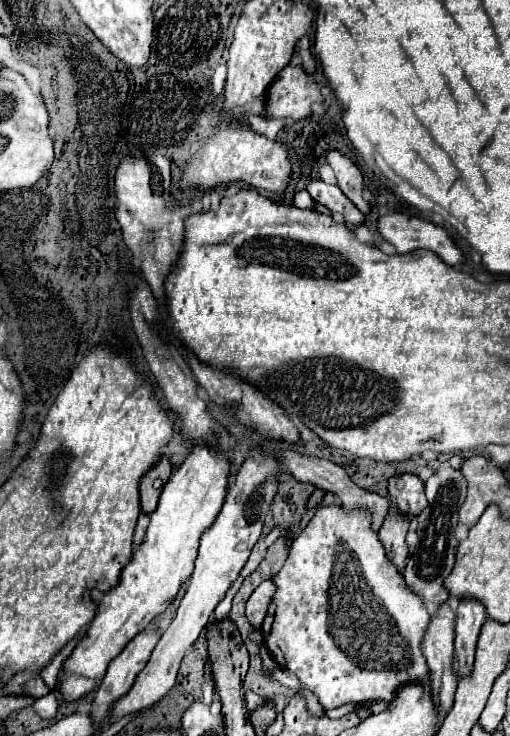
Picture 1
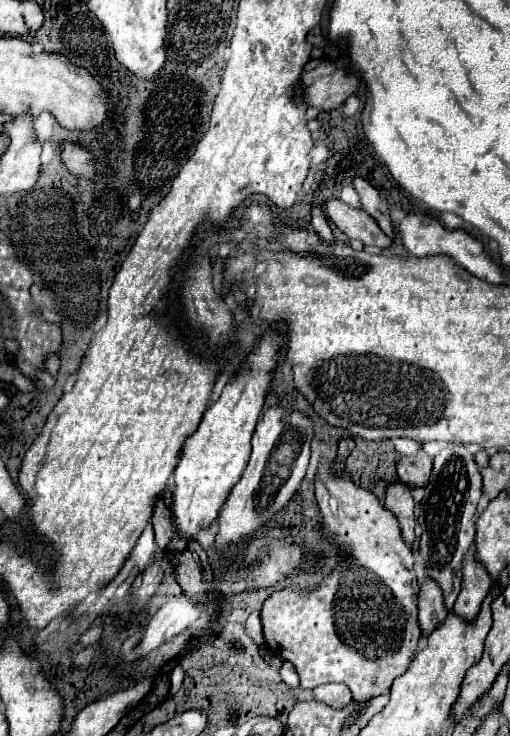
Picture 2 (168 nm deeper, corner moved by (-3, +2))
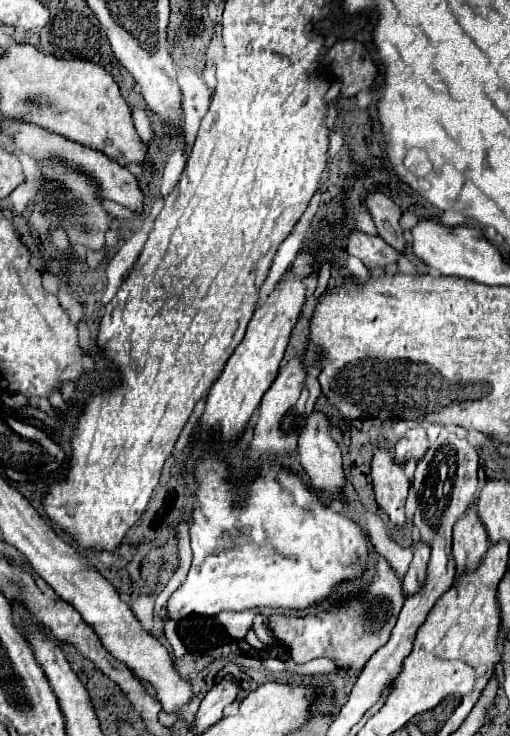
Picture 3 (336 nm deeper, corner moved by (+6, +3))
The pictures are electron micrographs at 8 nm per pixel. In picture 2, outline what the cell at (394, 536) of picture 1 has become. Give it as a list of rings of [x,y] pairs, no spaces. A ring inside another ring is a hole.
[[[391,483],[387,487],[387,497],[385,497],[385,507],[397,517],[399,527],[401,527],[401,535],[403,541],[411,547],[415,535],[413,535],[413,527],[415,527],[415,505],[413,505],[413,497],[411,497],[411,489],[403,483]]]

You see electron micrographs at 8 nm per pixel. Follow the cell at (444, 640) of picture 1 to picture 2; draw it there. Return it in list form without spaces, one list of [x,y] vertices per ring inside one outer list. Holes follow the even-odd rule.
[[[427,577],[419,593],[419,625],[423,637],[429,637],[437,629],[437,625],[441,625],[447,619],[447,615],[449,611],[443,605],[439,585]]]

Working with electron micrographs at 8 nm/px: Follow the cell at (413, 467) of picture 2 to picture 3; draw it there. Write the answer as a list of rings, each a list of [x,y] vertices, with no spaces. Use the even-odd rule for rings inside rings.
[[[416,426],[412,430],[408,430],[394,446],[394,456],[400,464],[404,464],[410,458],[420,460],[424,456],[424,452],[428,450],[428,434],[424,430],[424,426]]]

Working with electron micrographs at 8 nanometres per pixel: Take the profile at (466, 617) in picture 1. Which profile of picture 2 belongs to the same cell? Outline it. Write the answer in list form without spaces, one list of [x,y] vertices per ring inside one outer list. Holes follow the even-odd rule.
[[[471,549],[463,559],[463,585],[461,585],[461,593],[455,601],[453,613],[461,615],[467,623],[473,623],[481,609],[481,603],[485,601],[491,587],[493,587],[491,577],[479,565],[479,561],[475,559],[475,553]]]

